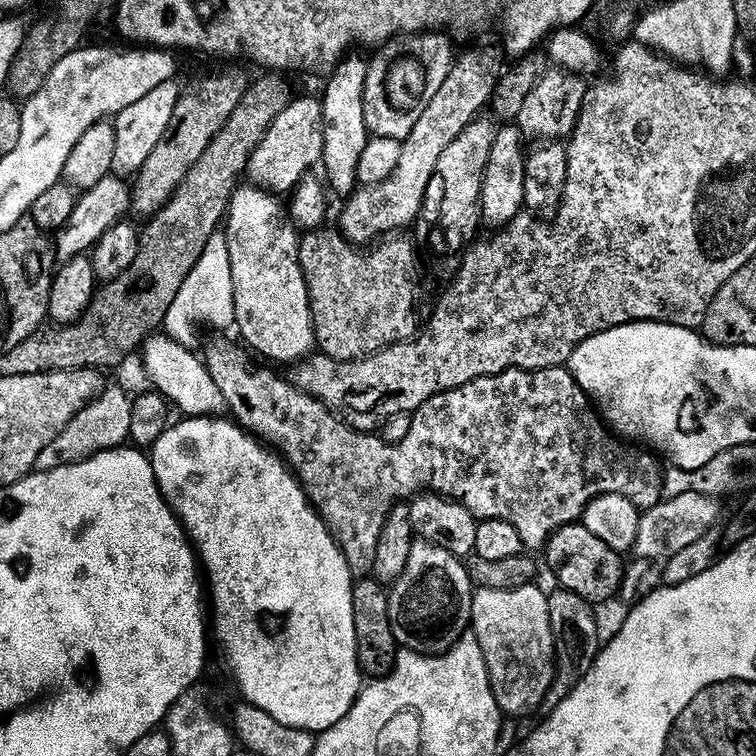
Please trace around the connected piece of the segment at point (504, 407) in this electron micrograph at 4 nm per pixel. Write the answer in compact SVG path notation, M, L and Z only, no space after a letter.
M235 339L233 340L212 340L208 344L208 349L202 352L202 359L209 370L210 377L214 378L215 385L218 386L222 396L225 398L227 411L229 413L233 412L231 415L234 417L235 423L239 424L248 435L255 436L257 440L263 442L269 449L279 453L284 463L292 469L296 479L303 486L304 492L308 496L308 501L311 502L316 513L324 519L324 525L330 530L330 534L335 538L336 544L342 550L342 554L350 566L353 577L368 578L372 576L374 554L378 554L378 538L382 538L382 526L386 526L388 516L397 503L411 501L413 498L427 492L443 496L449 500L456 501L457 504L466 506L466 510L470 510L477 521L501 520L502 522L510 522L510 526L514 526L514 530L518 530L524 547L528 550L532 550L531 548L543 549L547 545L548 539L559 528L565 528L567 524L577 523L583 517L589 502L599 496L605 496L606 494L625 496L627 500L634 502L636 508L641 510L658 506L660 501L664 499L665 469L663 467L660 468L661 461L648 450L636 453L632 449L635 447L629 446L623 439L610 434L609 429L598 415L592 401L580 389L578 382L572 376L572 373L568 371L567 367L537 368L535 370L510 368L507 372L500 372L496 376L480 376L478 379L470 381L466 386L452 388L449 392L440 392L434 398L426 401L417 412L412 413L413 426L410 427L410 434L407 434L406 438L402 439L402 442L388 444L379 435L358 432L349 424L345 424L325 404L318 402L313 396L307 396L305 392L300 391L292 383L291 379L284 377L283 380L282 377L275 376L274 373L266 368L255 368L248 361L249 353Z

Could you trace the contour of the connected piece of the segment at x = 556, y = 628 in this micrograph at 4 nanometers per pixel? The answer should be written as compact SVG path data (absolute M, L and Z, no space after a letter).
M556 590L556 593L553 591L549 595L548 609L550 610L550 626L556 639L556 676L539 707L539 711L544 714L562 706L562 702L574 690L574 686L578 686L581 678L588 673L602 647L600 628L596 625L595 614L592 613L595 611L593 605L587 600L578 598L578 594L573 592Z

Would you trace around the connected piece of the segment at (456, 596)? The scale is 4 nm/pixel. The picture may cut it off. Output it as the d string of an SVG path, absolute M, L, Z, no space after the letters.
M417 539L402 578L388 592L390 626L401 649L423 656L443 656L469 631L474 585L467 563L438 546Z

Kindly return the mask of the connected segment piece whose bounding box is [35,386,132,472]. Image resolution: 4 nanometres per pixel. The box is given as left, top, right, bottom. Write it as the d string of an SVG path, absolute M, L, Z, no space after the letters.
M119 386L101 391L100 395L87 404L80 413L38 454L35 471L49 472L58 470L62 466L74 466L86 462L103 452L110 452L114 448L123 448L130 440L130 418L132 417L132 400Z

